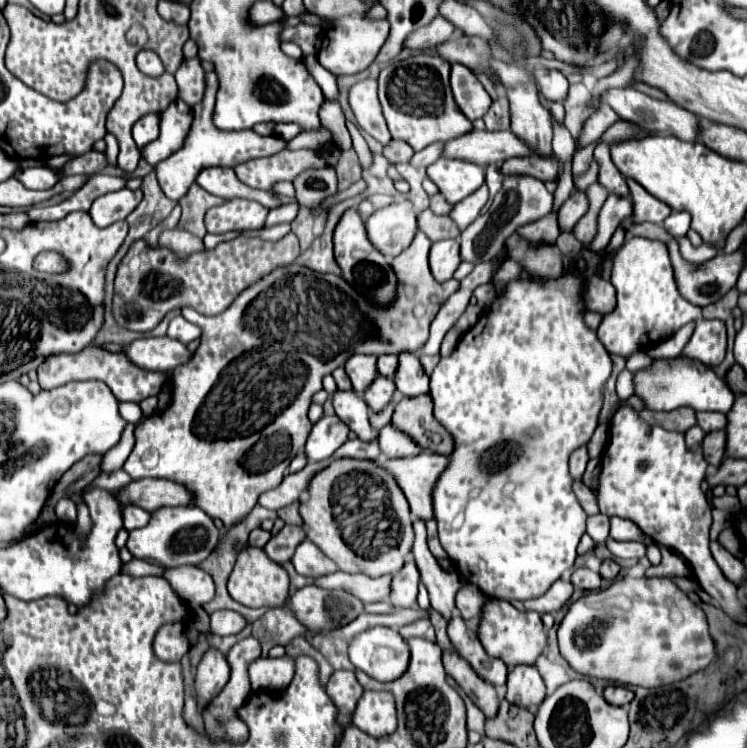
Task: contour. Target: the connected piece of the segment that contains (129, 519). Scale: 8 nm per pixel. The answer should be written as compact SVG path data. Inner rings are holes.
M127 505L127 507L123 507L123 523L125 523L125 529L127 529L127 531L147 525L149 519L151 519L149 511L145 511L145 509L137 507L137 505Z

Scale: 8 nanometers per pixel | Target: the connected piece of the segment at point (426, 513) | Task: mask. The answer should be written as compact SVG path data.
M423 451L417 457L403 457L403 459L381 459L379 465L387 469L403 489L409 505L411 515L423 521L433 517L431 507L431 491L435 487L435 479L445 471L449 457Z

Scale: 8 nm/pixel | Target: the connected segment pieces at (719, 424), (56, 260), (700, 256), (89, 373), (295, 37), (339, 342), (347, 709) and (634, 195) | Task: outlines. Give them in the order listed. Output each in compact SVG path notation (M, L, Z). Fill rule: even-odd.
M697 413L697 425L703 427L703 431L715 431L715 429L725 429L727 425L727 419L725 415L719 415L719 413Z
M41 253L35 261L35 267L45 273L61 273L65 269L65 259L59 253Z
M675 237L675 241L679 243L679 253L681 253L681 257L683 257L685 261L689 261L689 263L695 263L695 265L705 263L705 261L713 259L713 257L719 253L719 249L715 249L715 247L707 245L707 243L699 245L699 247L693 247L687 237L679 237L679 239Z
M85 347L83 351L75 353L75 355L49 355L37 369L37 377L39 377L39 385L41 389L53 389L59 385L65 385L69 381L83 381L83 379L99 379L103 381L111 393L119 399L119 401L133 401L139 403L149 395L157 395L167 379L167 373L159 373L159 371L147 371L147 369L139 369L133 363L127 361L127 357L123 353L109 353L103 351L99 347Z
M299 23L297 27L283 27L281 41L293 41L303 49L303 55L309 51L317 53L317 39L321 35L321 27L311 27L305 23Z
M417 233L413 243L409 245L407 251L403 251L401 255L397 255L393 261L391 261L391 269L395 271L395 277L397 277L397 283L399 283L399 299L395 299L395 307L391 307L391 311L369 311L367 315L363 315L363 323L365 327L351 327L351 313L341 313L337 311L335 307L335 301L337 301L337 293L341 293L341 283L337 281L337 275L319 275L317 271L311 271L309 267L303 267L303 265L297 265L297 263L291 263L287 267L277 267L275 271L271 271L271 275L259 279L259 283L253 283L251 287L247 287L247 291L241 291L237 297L235 297L235 303L231 303L231 307L227 307L227 311L219 313L219 315L213 315L213 317L207 317L207 315L201 315L197 311L193 311L191 307L183 307L181 309L181 315L189 321L189 323L195 323L197 327L201 327L201 343L199 347L195 349L195 355L191 357L191 363L185 363L183 367L175 367L173 373L171 373L171 395L175 397L175 403L173 403L173 397L171 397L171 405L169 409L165 411L155 411L151 417L147 417L143 423L137 425L135 429L135 437L137 437L137 443L129 455L129 459L125 461L123 469L131 475L131 479L145 479L145 477L159 477L159 479L169 479L169 481L175 481L175 483L183 483L193 495L197 501L203 501L203 511L211 517L219 517L225 525L225 529L231 529L233 525L237 525L239 521L243 521L249 511L257 505L257 499L263 491L269 491L273 487L277 487L283 477L285 477L285 471L291 463L291 459L305 447L305 441L307 441L307 435L311 433L311 421L307 419L307 411L309 411L309 405L311 405L311 395L321 391L323 385L323 377L333 373L335 367L341 367L345 365L345 361L355 355L355 353L375 353L375 355L383 355L383 353L393 353L393 355L399 355L401 351L419 351L423 347L423 343L427 341L427 335L429 335L429 325L431 321L435 319L435 315L439 313L441 305L449 299L449 295L453 295L457 289L459 289L459 281L451 279L447 283L437 283L429 271L429 263L427 263L427 255L429 255L429 247L431 247L431 241L427 239L425 233ZM255 447L255 455L247 455L251 449Z
M333 671L333 675L331 675L329 683L325 685L325 689L327 689L329 699L337 707L339 725L349 727L355 705L363 695L363 687L359 685L355 673L353 671Z
M627 179L631 199L633 199L633 219L637 223L651 221L651 223L663 223L665 217L671 213L671 207L657 197L653 197L643 185L639 185L635 179Z

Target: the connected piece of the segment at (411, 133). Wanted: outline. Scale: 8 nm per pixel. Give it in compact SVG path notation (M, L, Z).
M415 55L405 61L393 61L385 65L379 73L379 101L383 107L383 115L387 121L387 127L391 131L393 139L407 141L415 151L421 151L423 147L439 141L451 141L459 135L465 135L473 129L473 123L459 111L451 87L449 87L449 63L441 59L439 55Z

